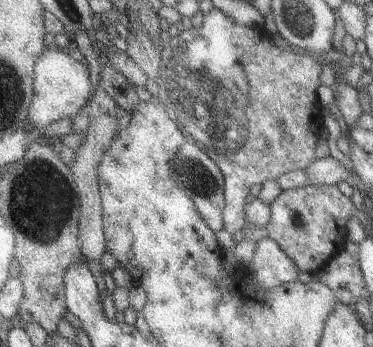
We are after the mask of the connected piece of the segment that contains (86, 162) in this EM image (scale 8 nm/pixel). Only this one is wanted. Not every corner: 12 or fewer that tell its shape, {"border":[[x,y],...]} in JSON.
{"border":[[104,88],[84,112],[90,124],[70,170],[79,196],[85,262],[107,251],[97,168],[120,130]]}

